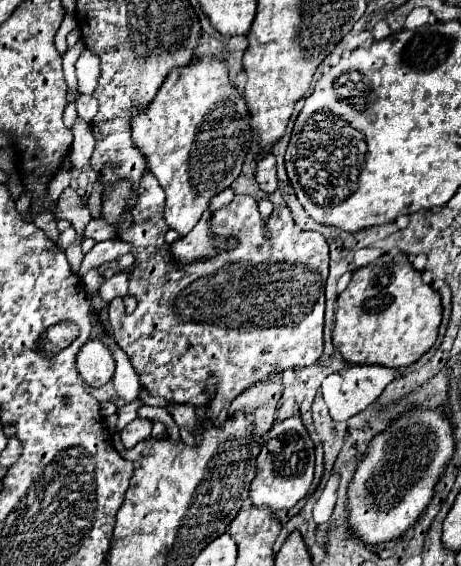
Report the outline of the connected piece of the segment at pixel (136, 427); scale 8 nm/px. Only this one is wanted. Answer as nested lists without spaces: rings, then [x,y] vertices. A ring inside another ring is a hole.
[[[137,417],[135,421],[131,421],[123,431],[121,431],[121,441],[127,449],[133,449],[139,441],[151,437],[151,427],[153,427],[153,421],[151,419],[143,419],[143,417]]]

